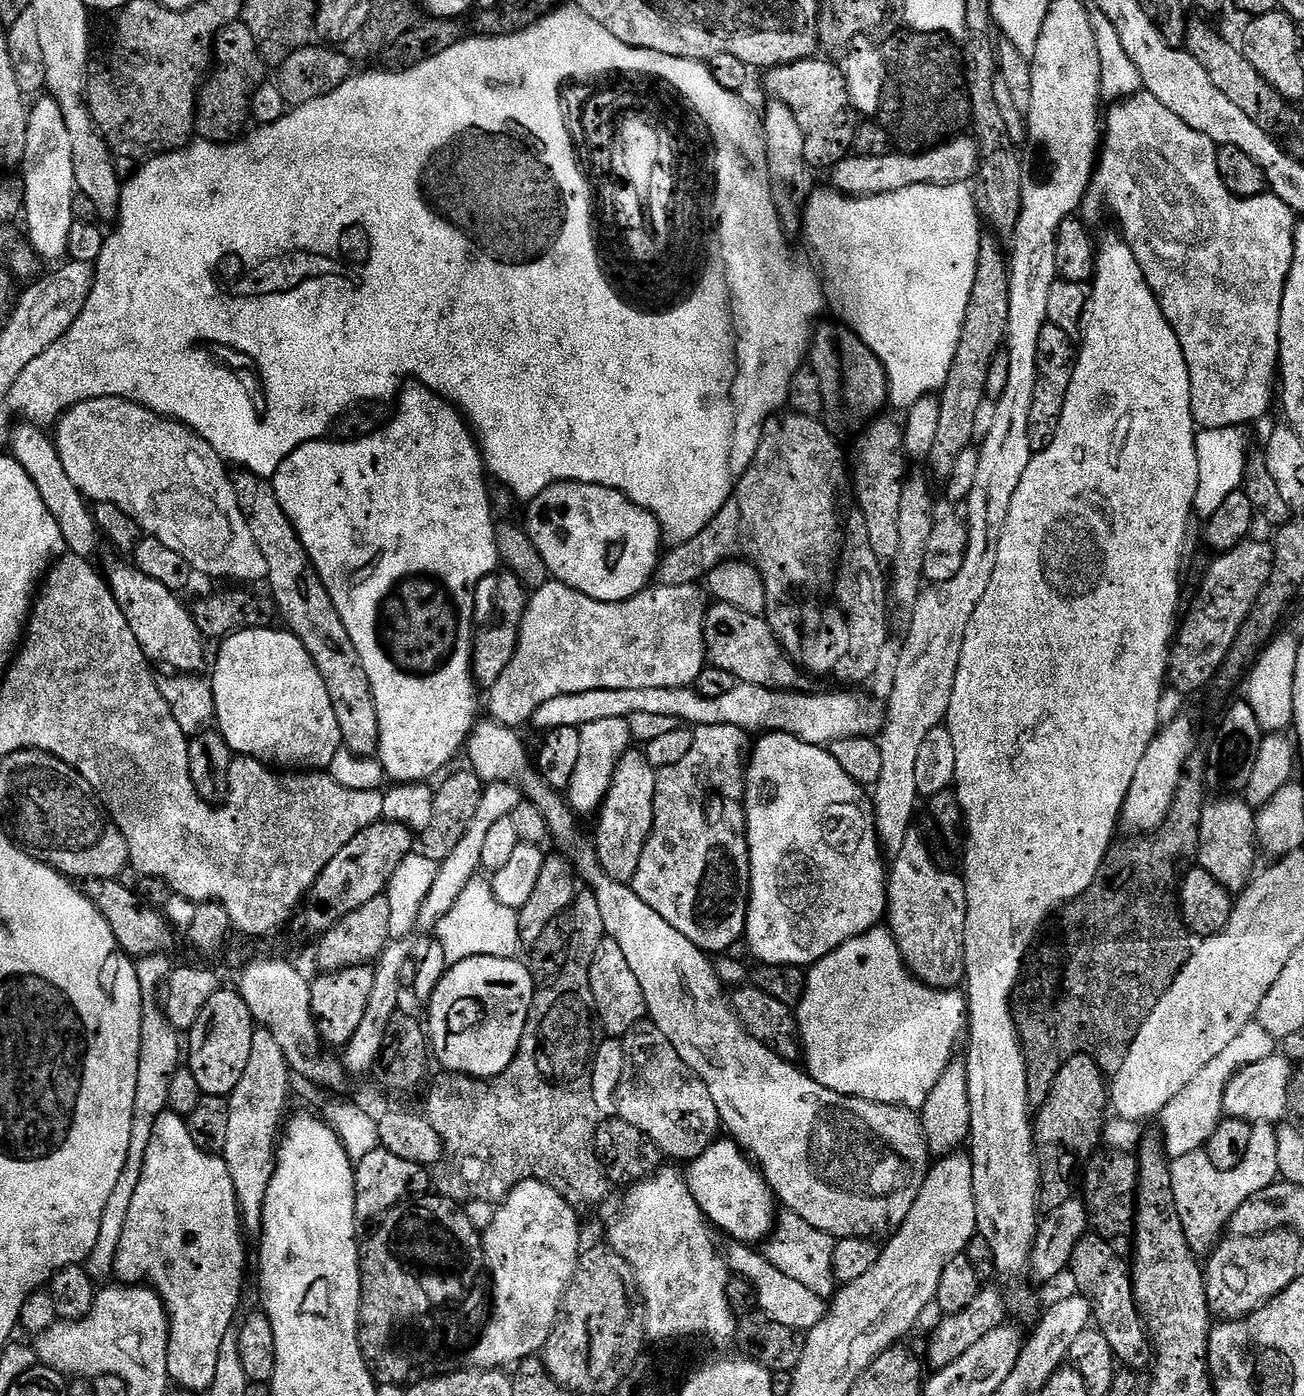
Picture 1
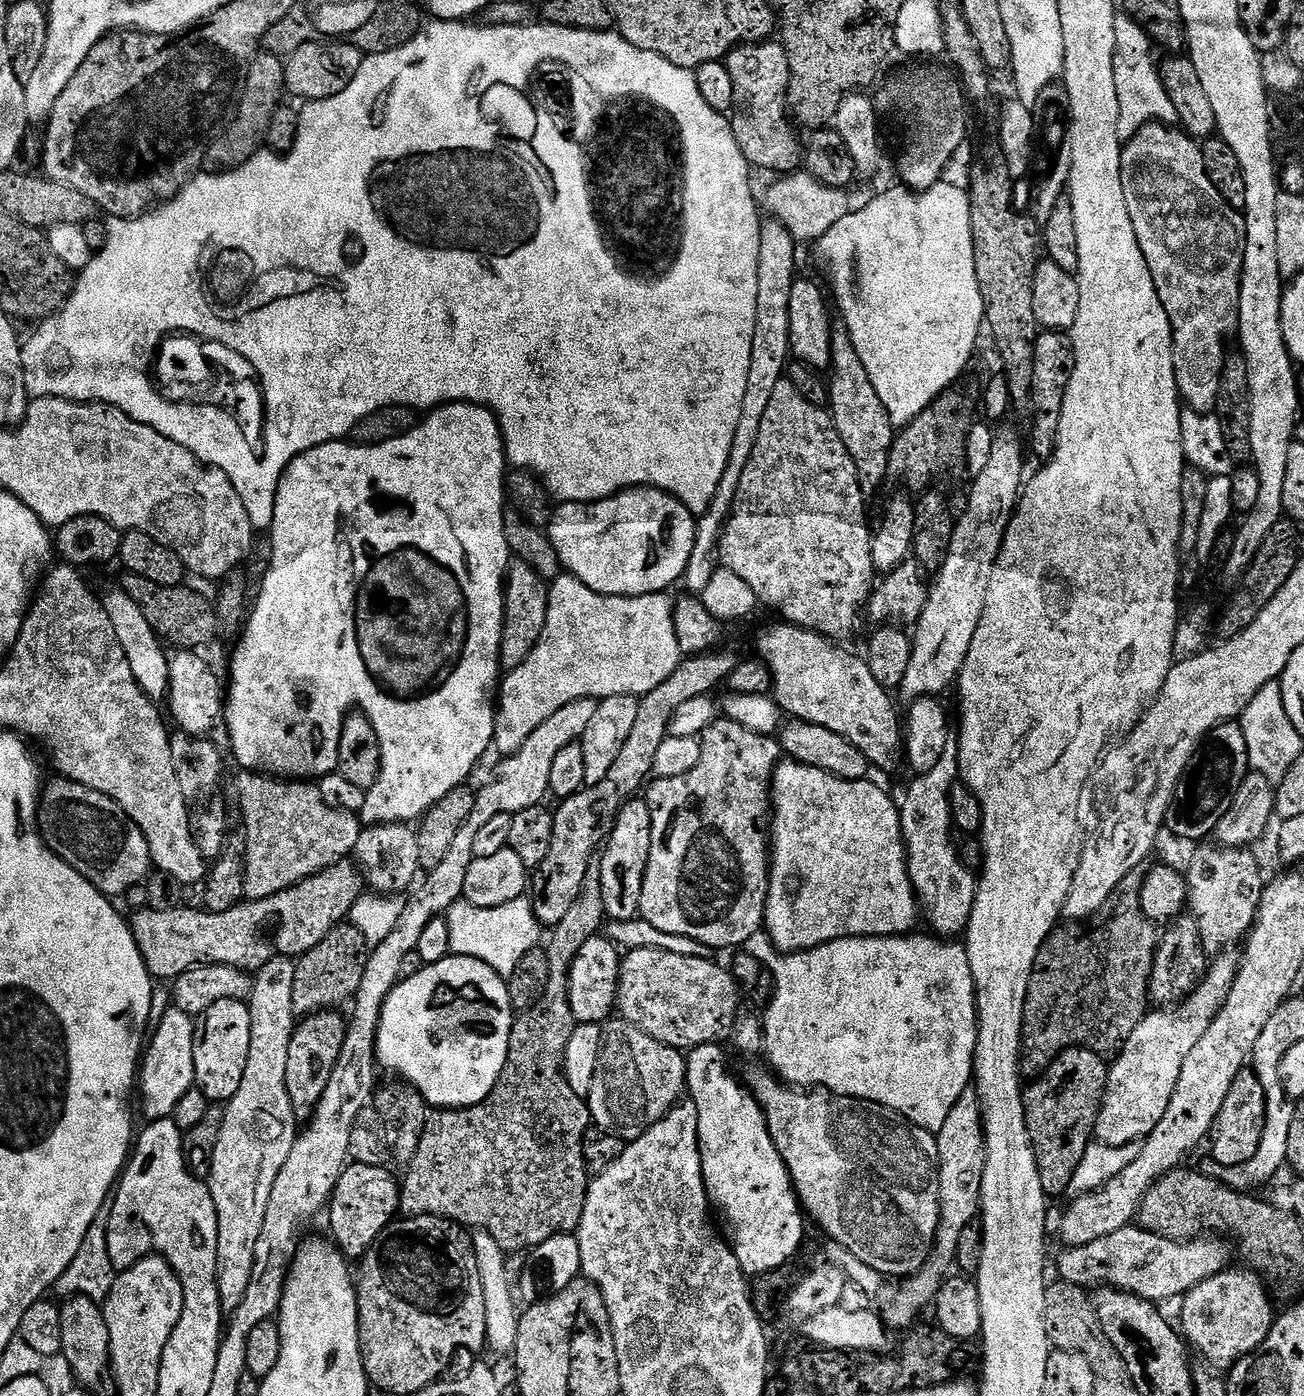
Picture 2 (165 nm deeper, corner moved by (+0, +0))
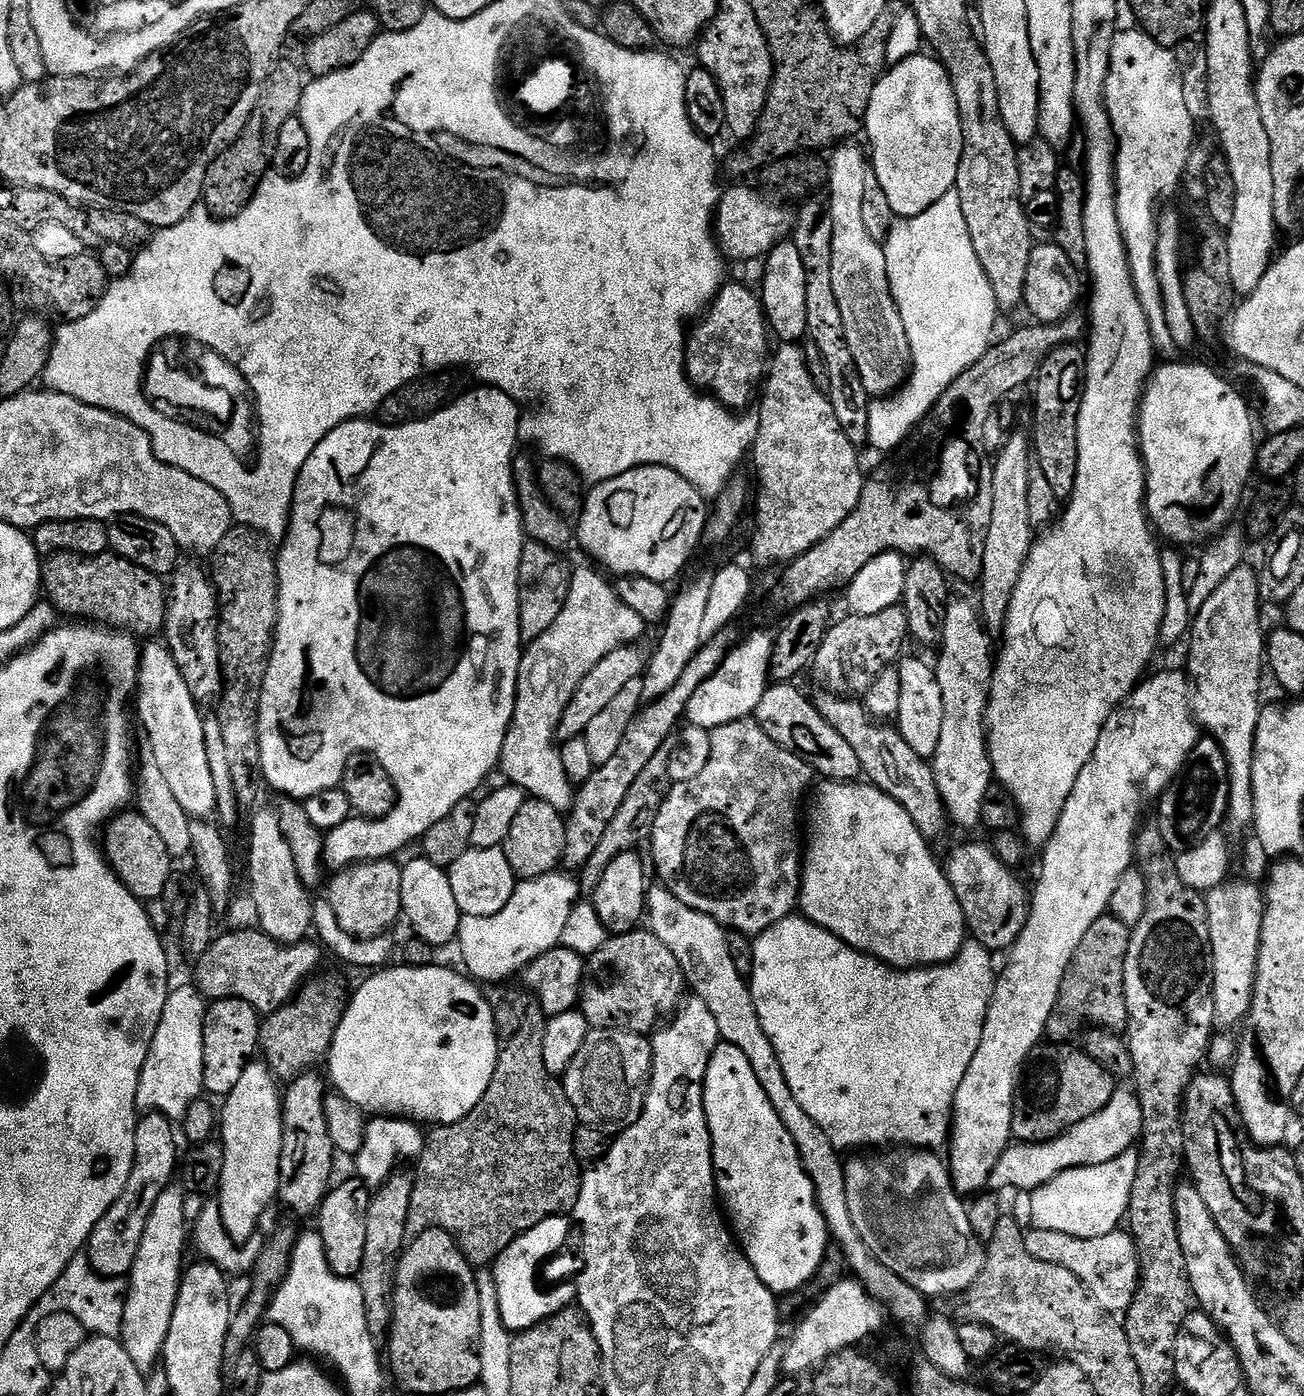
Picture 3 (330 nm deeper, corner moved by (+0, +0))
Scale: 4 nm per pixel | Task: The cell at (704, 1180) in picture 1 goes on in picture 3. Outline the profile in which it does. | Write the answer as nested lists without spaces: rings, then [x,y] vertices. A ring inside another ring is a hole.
[[[721,1042],[714,1050],[704,1079],[704,1109],[712,1143],[716,1190],[735,1239],[742,1245],[742,1251],[750,1266],[754,1266],[758,1278],[772,1293],[796,1292],[799,1288],[801,1291],[824,1260],[830,1245],[828,1228],[816,1205],[816,1191],[800,1162],[793,1139],[782,1126],[778,1114],[774,1114],[766,1090],[762,1090],[746,1054],[742,1054],[738,1046]]]

